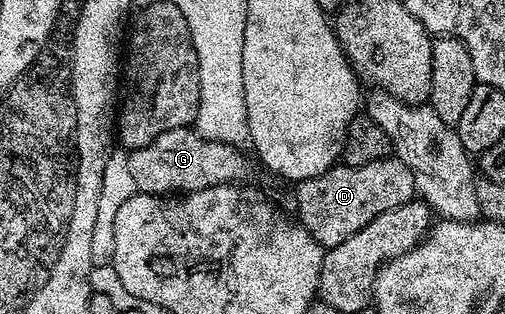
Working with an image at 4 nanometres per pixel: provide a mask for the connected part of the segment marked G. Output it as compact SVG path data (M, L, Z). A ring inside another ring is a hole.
M191 127L178 128L175 132L158 134L154 142L128 152L130 173L137 192L151 196L166 196L206 190L210 186L235 185L248 172L248 160L241 149L203 140Z

